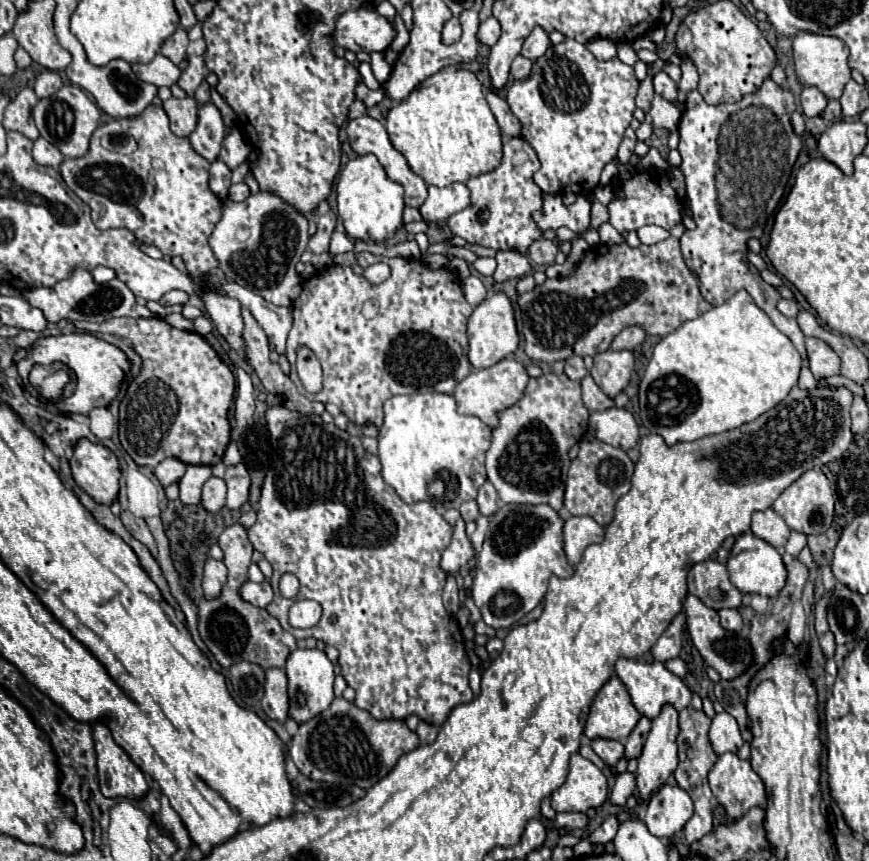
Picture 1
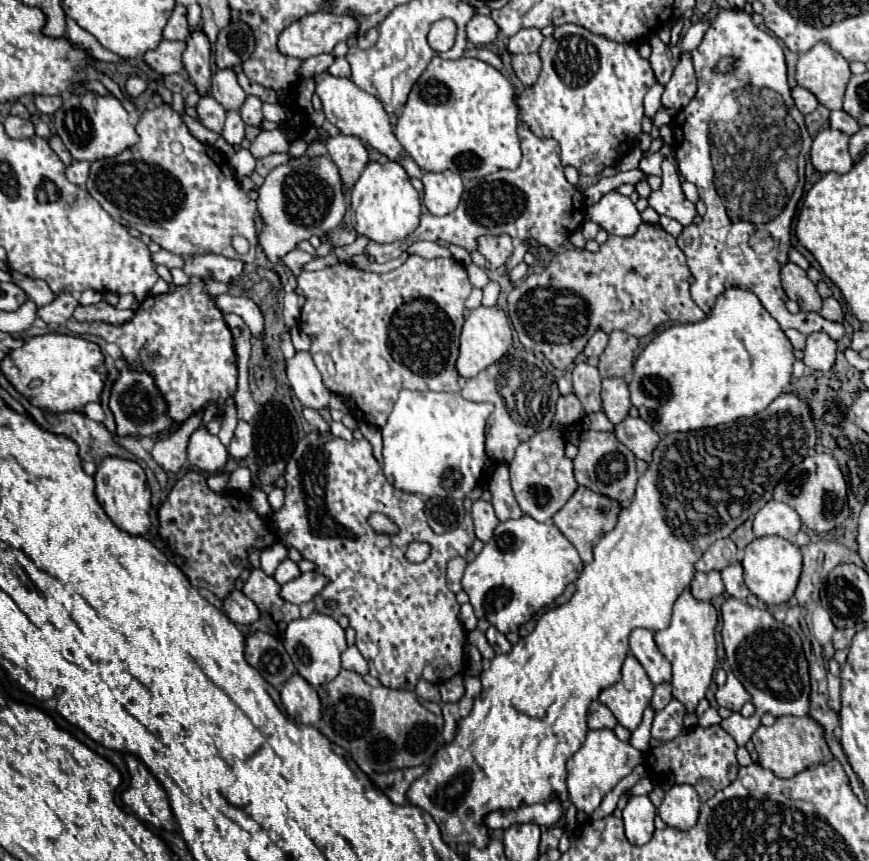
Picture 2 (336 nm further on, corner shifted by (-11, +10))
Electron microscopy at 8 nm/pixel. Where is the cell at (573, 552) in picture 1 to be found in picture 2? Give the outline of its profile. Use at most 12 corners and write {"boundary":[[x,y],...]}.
{"boundary":[[584,486],[552,524],[590,564],[594,544],[616,526],[620,504]]}

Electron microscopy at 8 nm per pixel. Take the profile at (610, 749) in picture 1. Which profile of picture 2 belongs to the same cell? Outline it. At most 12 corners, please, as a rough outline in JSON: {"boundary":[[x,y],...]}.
{"boundary":[[598,700],[590,704],[588,728],[614,728],[614,714]]}

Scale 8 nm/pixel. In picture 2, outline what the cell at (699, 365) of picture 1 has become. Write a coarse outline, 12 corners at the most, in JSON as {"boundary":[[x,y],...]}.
{"boundary":[[724,290],[636,358],[660,436],[756,416],[792,378],[760,300]]}

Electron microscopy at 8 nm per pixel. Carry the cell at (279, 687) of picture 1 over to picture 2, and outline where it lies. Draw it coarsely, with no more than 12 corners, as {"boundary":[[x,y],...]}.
{"boundary":[[292,676],[280,690],[282,706],[300,724],[322,718],[318,692]]}

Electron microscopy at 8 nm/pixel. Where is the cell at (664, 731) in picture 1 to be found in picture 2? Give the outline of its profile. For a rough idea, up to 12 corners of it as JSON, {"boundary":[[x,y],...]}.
{"boundary":[[686,588],[656,646],[688,712],[716,668],[718,612]]}

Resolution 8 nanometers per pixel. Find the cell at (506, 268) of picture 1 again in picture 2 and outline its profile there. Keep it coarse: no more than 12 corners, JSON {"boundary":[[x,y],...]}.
{"boundary":[[480,236],[478,252],[486,270],[512,254],[510,236]]}

